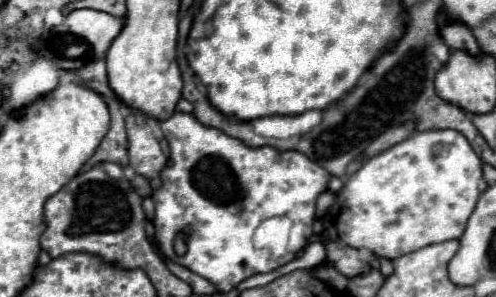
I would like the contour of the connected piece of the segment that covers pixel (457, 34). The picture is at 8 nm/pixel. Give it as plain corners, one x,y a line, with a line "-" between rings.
452,23
442,29
442,39
452,51
466,51
470,55
480,55
480,47
476,43
476,37
472,31
462,23

